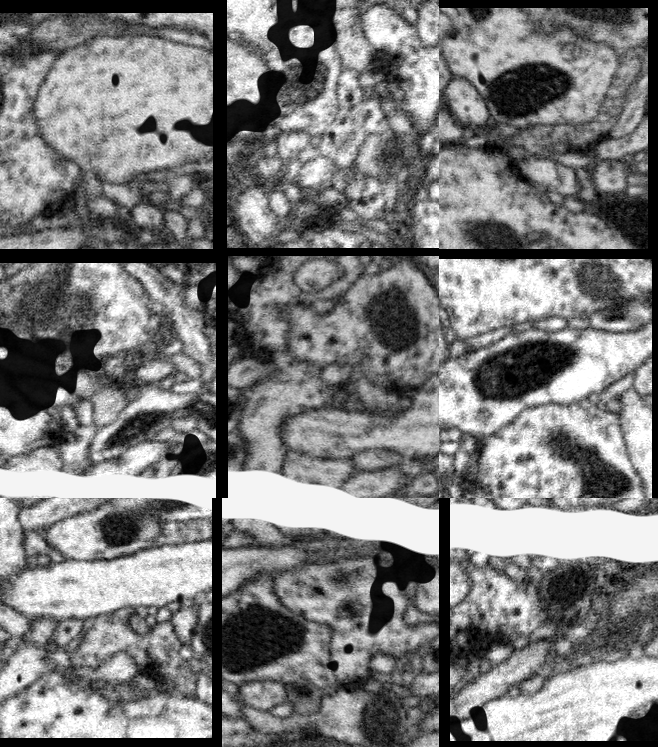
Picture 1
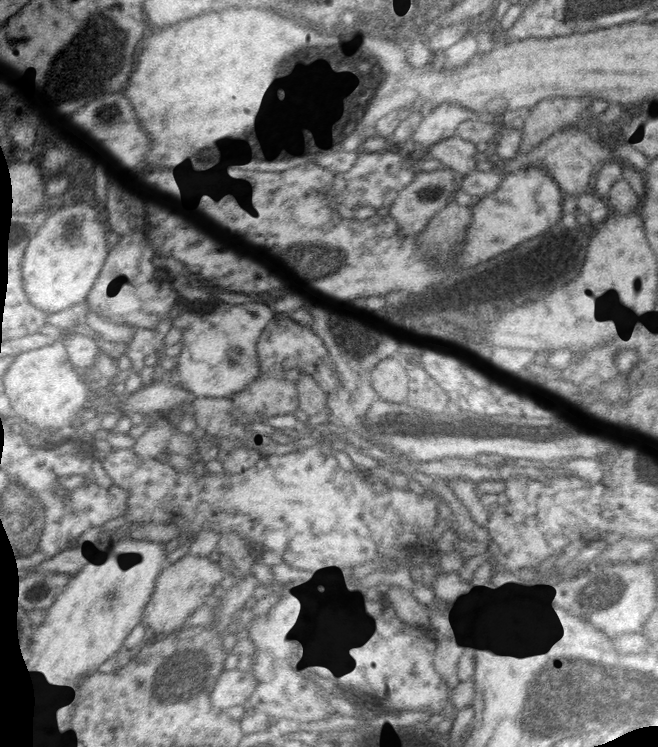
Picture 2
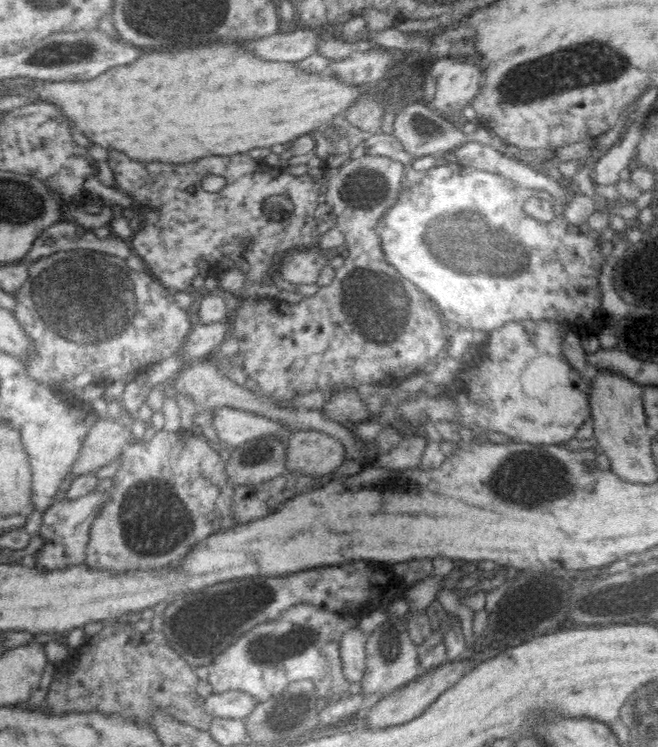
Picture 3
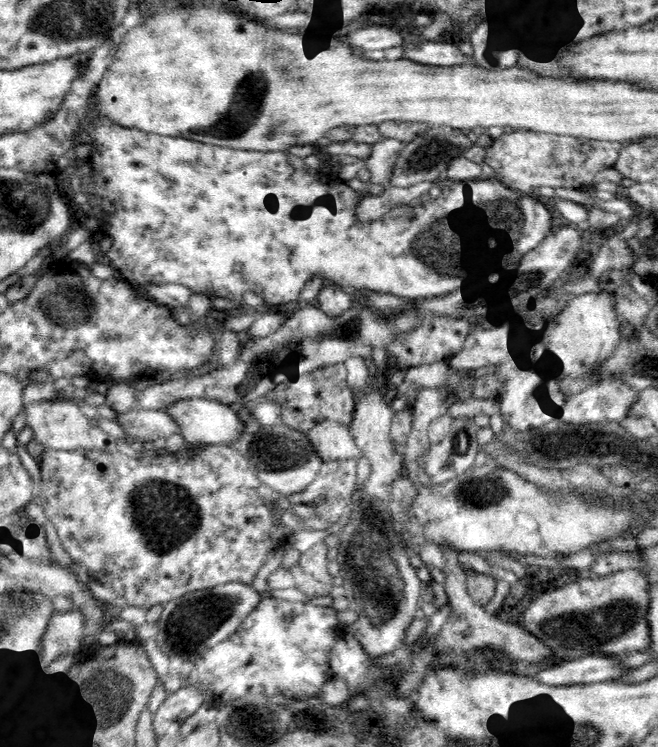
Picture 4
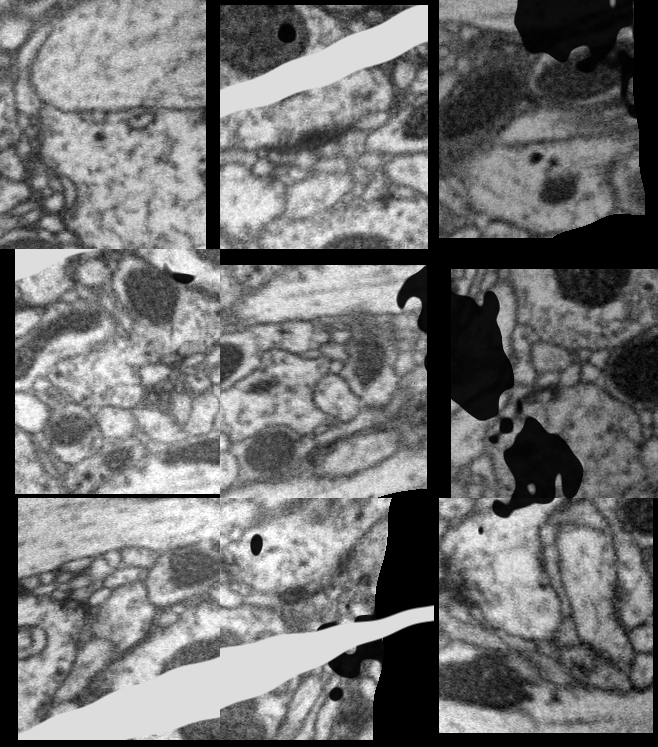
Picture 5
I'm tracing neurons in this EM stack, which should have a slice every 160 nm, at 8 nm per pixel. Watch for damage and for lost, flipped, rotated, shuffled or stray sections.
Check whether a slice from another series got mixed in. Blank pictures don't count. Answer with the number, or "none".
none

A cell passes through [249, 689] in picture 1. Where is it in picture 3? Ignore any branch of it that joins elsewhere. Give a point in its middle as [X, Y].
[235, 705]

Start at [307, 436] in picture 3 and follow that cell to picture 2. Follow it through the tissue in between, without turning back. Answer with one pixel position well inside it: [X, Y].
[390, 382]

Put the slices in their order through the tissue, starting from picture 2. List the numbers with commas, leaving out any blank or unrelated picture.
2, 4, 5, 3, 1

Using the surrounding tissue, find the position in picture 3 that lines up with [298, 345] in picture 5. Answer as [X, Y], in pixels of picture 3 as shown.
[324, 593]

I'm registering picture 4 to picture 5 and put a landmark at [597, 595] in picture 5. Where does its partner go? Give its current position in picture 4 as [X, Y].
[598, 385]

